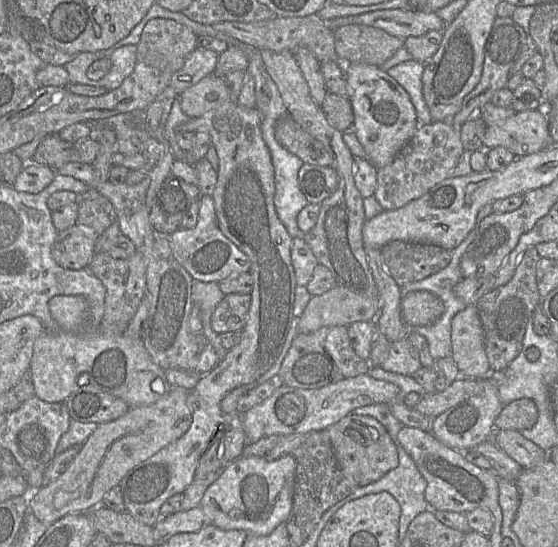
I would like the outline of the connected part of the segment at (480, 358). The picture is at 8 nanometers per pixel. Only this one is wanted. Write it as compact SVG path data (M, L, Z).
M467 306L452 319L452 358L467 379L488 379L491 368L484 347L484 333L477 307Z

